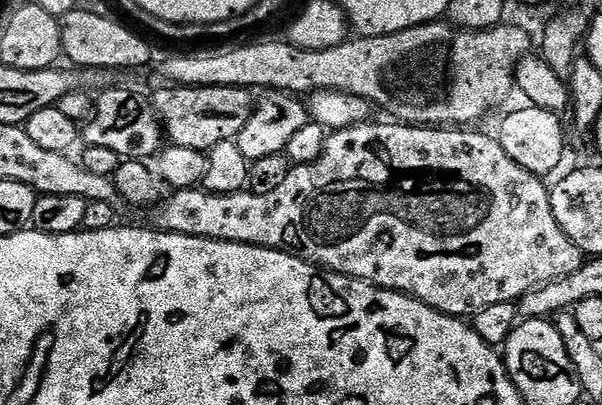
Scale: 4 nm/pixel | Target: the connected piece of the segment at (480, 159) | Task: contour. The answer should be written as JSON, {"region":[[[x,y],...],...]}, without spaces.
{"region":[[[399,122],[376,123],[359,124],[356,128],[335,129],[325,139],[324,155],[319,156],[313,164],[292,166],[286,174],[283,185],[270,194],[256,194],[249,190],[234,194],[214,194],[205,192],[200,186],[176,190],[152,212],[154,214],[151,223],[162,232],[177,232],[207,240],[253,244],[263,248],[273,248],[279,252],[295,253],[329,272],[337,272],[355,280],[364,280],[368,284],[374,284],[391,292],[405,292],[406,295],[421,300],[426,306],[442,314],[461,318],[474,318],[482,310],[486,310],[486,306],[519,301],[528,292],[534,292],[552,281],[566,279],[586,263],[584,253],[580,252],[578,246],[566,236],[562,226],[558,226],[554,218],[549,185],[541,177],[530,174],[530,170],[518,166],[518,162],[514,162],[514,158],[510,158],[510,154],[502,150],[500,141],[495,135],[483,136],[480,132],[472,132],[476,130],[445,130],[440,126],[413,126]]]}

